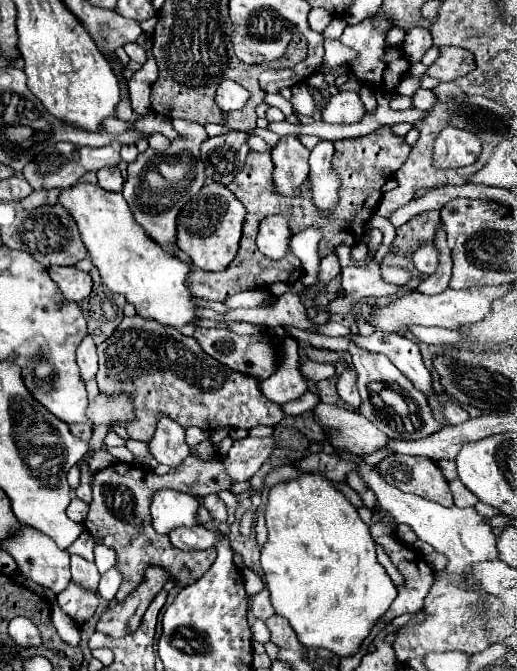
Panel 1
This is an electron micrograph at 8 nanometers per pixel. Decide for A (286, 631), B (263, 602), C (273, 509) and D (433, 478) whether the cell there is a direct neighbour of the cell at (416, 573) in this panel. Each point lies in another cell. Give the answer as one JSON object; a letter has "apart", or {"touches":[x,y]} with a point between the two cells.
{"A":"apart","B":"apart","C":{"touches":[389,605]},"D":"apart"}

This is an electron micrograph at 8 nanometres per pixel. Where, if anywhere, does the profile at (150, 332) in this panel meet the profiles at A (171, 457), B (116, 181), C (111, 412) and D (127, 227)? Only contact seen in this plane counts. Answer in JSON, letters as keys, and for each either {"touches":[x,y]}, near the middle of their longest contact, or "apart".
{"A":{"touches":[156,422]},"B":"apart","C":{"touches":[119,395]},"D":{"touches":[158,321]}}

